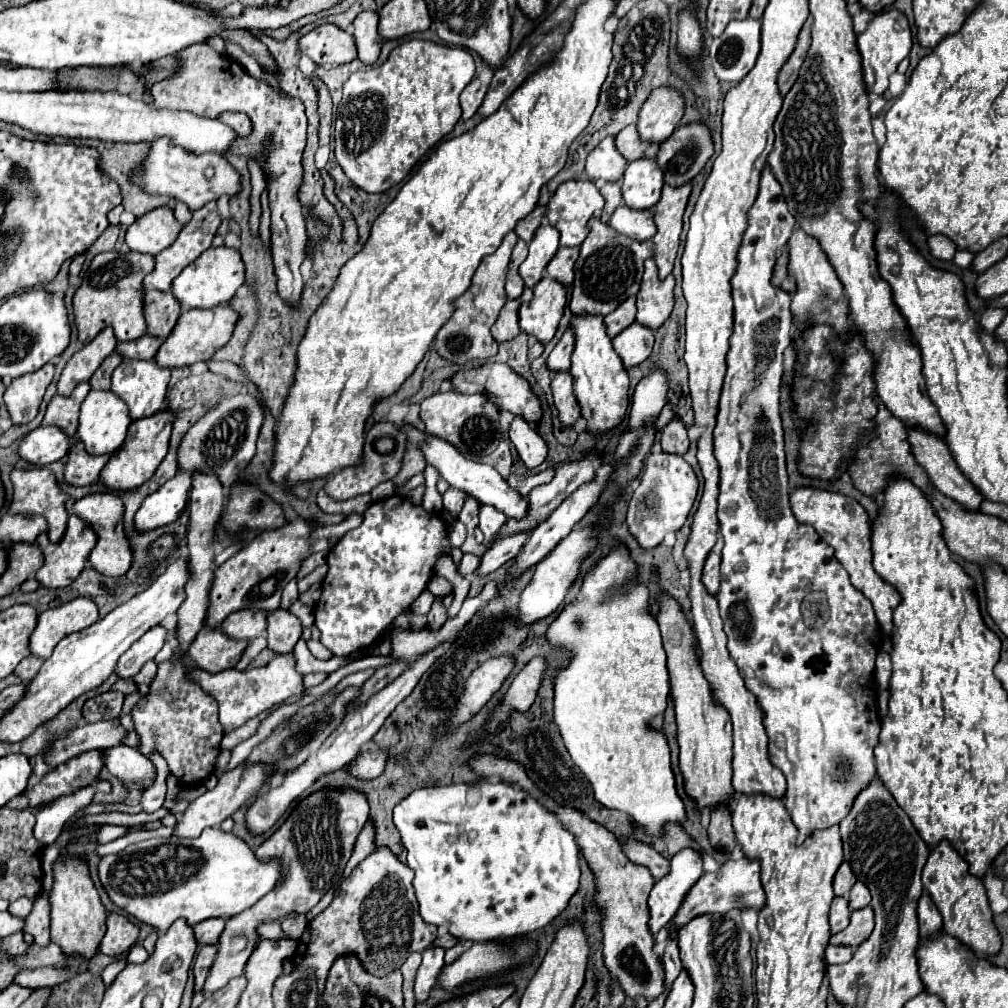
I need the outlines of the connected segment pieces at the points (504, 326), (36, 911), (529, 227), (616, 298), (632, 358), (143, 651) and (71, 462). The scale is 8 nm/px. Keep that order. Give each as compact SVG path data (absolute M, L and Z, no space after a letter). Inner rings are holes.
M525 287L523 293L518 299L508 299L500 311L500 317L496 319L496 325L492 327L492 337L500 341L510 341L520 333L518 325L518 307L522 301L530 301L533 297L533 290Z
M42 891L34 901L32 913L26 917L26 933L32 933L38 947L48 947L50 939L50 905L46 893Z
M542 187L542 193L540 193L540 199L538 199L538 205L534 207L534 213L530 213L530 217L524 217L522 221L518 221L516 225L516 233L518 237L524 241L524 243L530 243L536 229L542 225L542 219L544 219L544 213L546 213L546 205L548 205L548 199L550 199L550 193L546 187Z
M598 217L590 219L590 233L580 245L580 255L574 265L574 283L572 283L572 313L612 313L624 299L632 297L640 289L644 261L652 257L652 241L638 243L630 237L616 233L610 225L602 223Z
M630 325L630 329L624 329L618 333L618 337L612 339L614 351L620 355L626 369L640 365L650 353L654 345L654 331L646 329L644 325Z
M156 625L154 629L148 629L118 661L118 669L116 669L116 675L122 677L122 679L128 679L128 677L134 677L142 665L150 659L156 657L156 653L164 647L164 641L166 641L166 629L162 625Z
M74 441L68 451L68 461L64 469L64 479L70 485L90 485L98 479L100 469L106 465L110 455L88 455L82 441Z

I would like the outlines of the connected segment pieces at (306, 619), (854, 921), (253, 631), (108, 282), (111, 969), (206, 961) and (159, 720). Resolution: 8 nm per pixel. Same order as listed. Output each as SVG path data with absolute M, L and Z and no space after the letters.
M296 601L296 603L290 605L290 613L296 615L296 617L300 617L300 621L302 621L304 627L312 627L314 625L314 609L308 607L308 605Z
M872 907L858 909L850 915L850 925L842 931L830 937L832 945L848 945L848 947L858 947L862 941L870 937L874 929L874 911Z
M244 609L238 611L230 617L226 617L226 621L222 623L222 631L228 637L234 639L256 639L260 635L264 635L266 631L266 611L252 611L252 609Z
M98 253L72 299L74 321L78 327L78 339L90 343L102 327L112 327L118 341L132 341L146 333L146 321L142 313L142 279L154 267L154 259L144 253Z
M122 957L122 959L118 959L118 961L112 961L112 963L104 969L104 973L102 973L102 981L104 981L104 985L108 987L124 967L126 967L126 957Z
M204 945L196 959L194 959L194 977L196 977L196 991L202 989L208 973L210 973L210 967L216 959L216 953L218 953L218 945Z
M172 657L172 661L158 667L158 675L150 685L150 695L134 707L132 719L142 741L140 751L144 755L150 755L154 749L160 751L168 761L170 773L176 775L182 785L196 787L214 771L224 733L218 721L218 705L214 705L214 699L202 693L198 685L190 685L190 681L184 679L184 665L186 663Z

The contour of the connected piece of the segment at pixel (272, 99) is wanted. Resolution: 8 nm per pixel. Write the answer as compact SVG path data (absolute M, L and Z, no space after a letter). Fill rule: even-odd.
M196 43L196 45L190 45L190 47L186 47L186 49L182 49L180 53L178 53L178 57L180 57L180 69L172 75L172 77L168 77L168 79L164 79L164 81L160 81L160 83L154 83L154 87L152 87L152 97L154 97L154 107L158 107L158 109L182 109L182 111L190 111L190 113L194 113L194 115L200 115L200 117L218 117L218 113L222 113L222 111L240 111L240 113L246 113L250 119L252 119L252 127L254 127L254 133L248 137L248 139L238 139L236 143L234 143L234 153L236 155L254 155L254 157L258 157L258 161L260 161L260 157L262 157L262 141L264 141L264 137L266 135L272 135L272 149L270 149L270 157L268 157L268 163L266 163L266 173L270 175L270 211L272 211L272 227L276 229L276 231L272 231L272 259L274 259L274 267L276 267L276 275L278 275L278 293L280 293L280 297L284 299L284 301L288 301L288 303L292 303L294 307L298 305L298 301L300 301L300 295L302 295L302 287L304 287L304 283L302 283L302 275L300 275L300 263L304 261L304 245L306 245L306 227L304 227L304 217L302 217L302 205L300 205L300 201L298 201L298 191L300 191L300 185L302 185L302 151L304 151L304 147L306 147L306 115L304 115L304 105L302 105L302 101L300 99L292 99L292 97L280 97L272 87L268 87L264 81L258 81L258 79L254 79L254 77L250 77L234 59L230 59L230 57L226 57L226 55L218 55L210 45L204 45L204 43Z

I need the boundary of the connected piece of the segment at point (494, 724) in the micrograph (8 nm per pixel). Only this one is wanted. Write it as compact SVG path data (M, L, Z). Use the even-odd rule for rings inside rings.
M532 659L512 681L510 689L506 691L502 705L494 711L492 721L488 723L488 731L496 733L498 725L502 721L506 721L506 717L510 715L510 711L526 711L536 697L536 691L540 687L542 681L542 673L544 673L544 659Z

